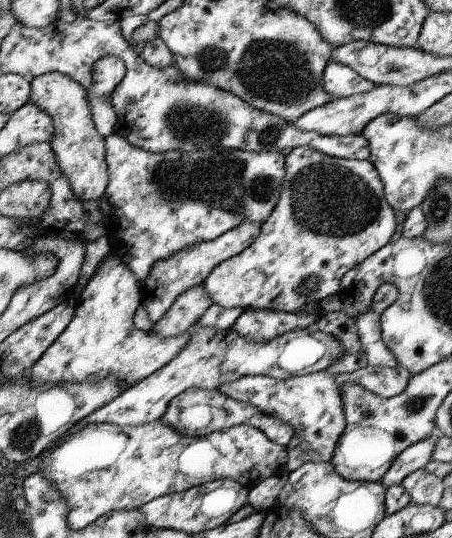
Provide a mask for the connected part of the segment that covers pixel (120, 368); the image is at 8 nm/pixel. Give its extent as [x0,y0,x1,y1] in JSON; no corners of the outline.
[30,253,190,388]

